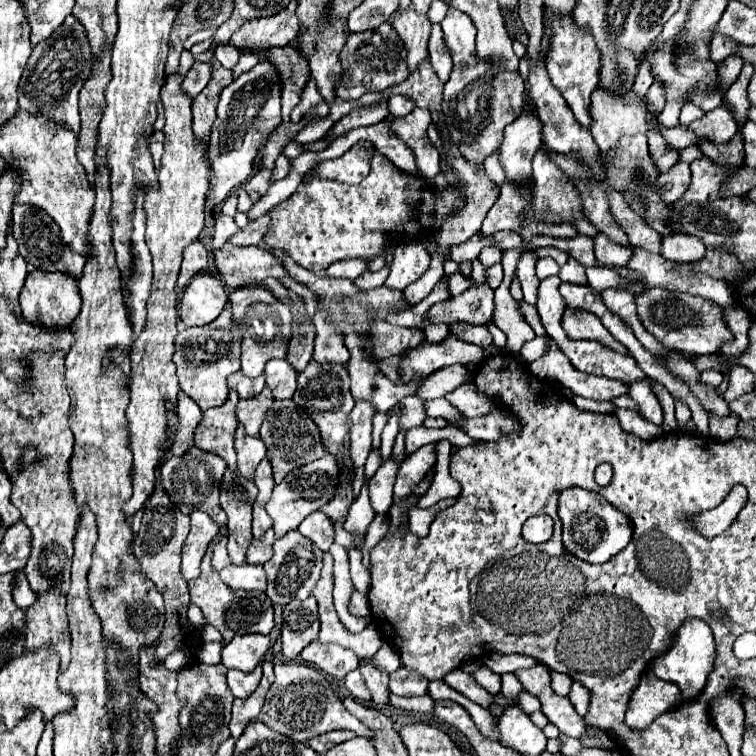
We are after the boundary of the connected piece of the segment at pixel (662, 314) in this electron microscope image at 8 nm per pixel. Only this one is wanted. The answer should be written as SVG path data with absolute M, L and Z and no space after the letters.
M652 289L636 295L636 307L638 307L638 319L642 321L644 329L672 351L682 351L684 355L698 357L698 355L718 353L722 343L732 339L728 327L722 321L722 307L702 297L666 289Z

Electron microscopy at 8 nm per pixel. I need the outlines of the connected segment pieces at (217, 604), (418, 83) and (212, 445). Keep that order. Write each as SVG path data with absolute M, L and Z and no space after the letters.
M224 525L222 531L212 539L212 543L210 543L210 547L208 547L204 559L202 559L202 573L200 573L196 579L188 581L190 601L202 609L202 613L204 613L204 617L206 617L206 623L214 625L214 627L222 633L222 637L224 637L226 643L228 643L236 633L242 633L242 635L244 635L244 633L262 633L262 635L268 635L268 633L272 631L272 627L274 627L274 623L272 623L272 603L270 603L270 599L268 599L264 593L260 593L260 591L256 591L256 593L252 593L252 591L250 591L250 593L240 593L240 591L230 589L228 585L222 583L222 579L216 575L216 569L212 567L212 547L214 547L222 537L228 537L228 525Z
M426 59L412 75L408 75L406 81L392 87L388 95L404 95L408 99L414 99L416 107L422 107L428 111L440 111L442 89L444 89L444 83L436 79L436 73L432 71L432 65Z
M230 391L224 405L204 411L204 417L196 429L196 447L220 455L232 473L236 473L236 451L234 451L234 433L238 429L236 403L240 397L236 391Z

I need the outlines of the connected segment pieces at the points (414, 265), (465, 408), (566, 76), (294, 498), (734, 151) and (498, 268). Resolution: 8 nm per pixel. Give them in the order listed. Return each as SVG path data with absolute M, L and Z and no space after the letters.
M404 239L398 243L398 247L400 251L394 253L386 287L402 291L428 270L431 256L426 256L426 249L420 239Z
M466 383L458 389L454 389L452 393L446 395L446 399L454 407L458 407L466 417L484 417L484 415L492 413L494 409L498 409L498 401L488 399L486 395L480 395L480 391L476 391L474 383Z
M552 19L552 45L546 57L546 71L550 75L550 81L558 91L564 95L570 111L574 113L580 127L590 129L592 117L590 117L590 95L598 85L598 69L600 69L600 51L592 39L592 35L586 29L578 29L572 19Z
M324 455L322 459L308 463L304 467L298 467L296 471L290 471L280 485L274 487L270 501L266 503L268 515L274 519L274 533L276 537L286 535L290 529L296 529L306 515L312 511L318 511L322 505L330 503L336 495L336 489L340 485L340 465L334 455Z
M736 133L728 143L724 145L714 145L704 141L700 147L710 159L714 159L718 165L732 165L738 167L744 163L744 147L742 147L742 135Z
M492 265L492 267L488 267L488 271L486 271L486 283L488 283L492 289L496 289L496 287L500 285L500 281L502 281L502 265Z

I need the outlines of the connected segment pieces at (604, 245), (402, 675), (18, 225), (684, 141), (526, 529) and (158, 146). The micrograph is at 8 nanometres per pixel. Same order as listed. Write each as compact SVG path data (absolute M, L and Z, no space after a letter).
M602 233L594 235L592 241L594 241L596 261L600 265L604 265L604 267L622 267L632 257L632 249L630 247L620 247L620 245L608 241L606 235L602 235Z
M400 667L398 671L394 671L390 675L390 691L396 695L406 695L406 697L408 695L426 695L428 681L422 675Z
M14 205L14 217L12 217L12 237L18 243L20 255L32 263L38 269L44 271L62 271L72 275L74 279L78 279L82 275L82 269L86 265L86 259L78 253L72 253L64 243L62 235L60 235L60 227L56 227L54 219L48 217L46 211L40 211L36 207L28 207L28 205Z
M678 125L678 127L674 127L674 129L662 129L660 133L664 135L666 143L668 143L670 147L676 147L676 149L684 149L684 147L688 147L688 145L692 145L694 141L700 139L700 137L688 133L686 127L682 127L682 125Z
M536 515L536 517L530 517L524 527L522 527L522 537L530 543L544 543L552 537L552 527L554 527L554 521L552 517L548 515Z
M154 131L152 139L150 139L150 153L152 153L152 159L154 159L154 167L158 171L160 159L162 159L162 153L164 153L164 133L162 131Z

